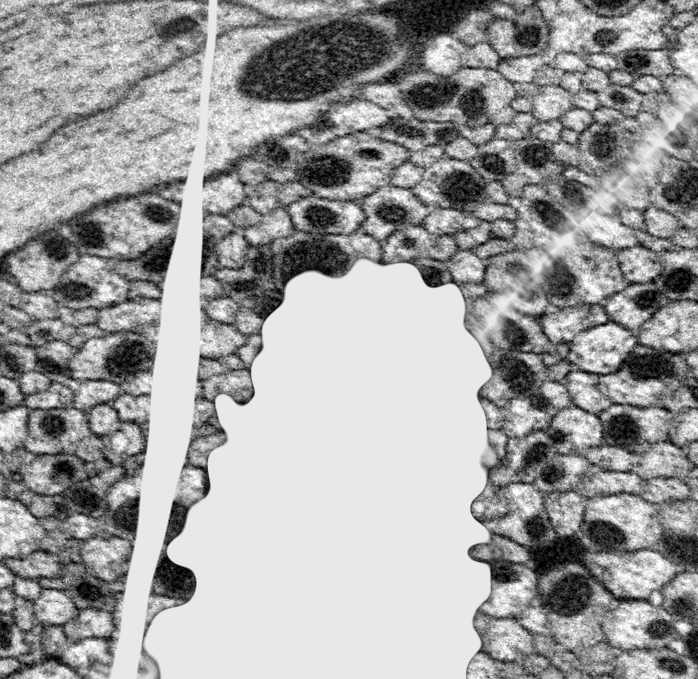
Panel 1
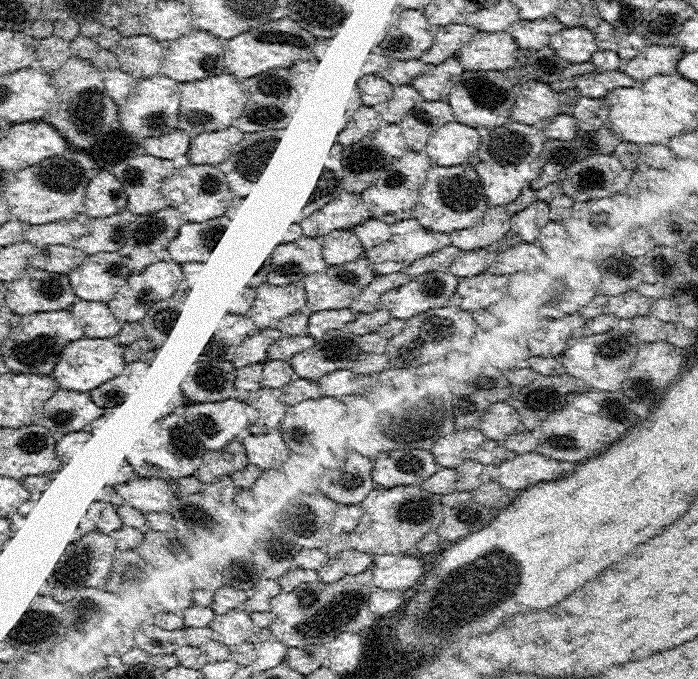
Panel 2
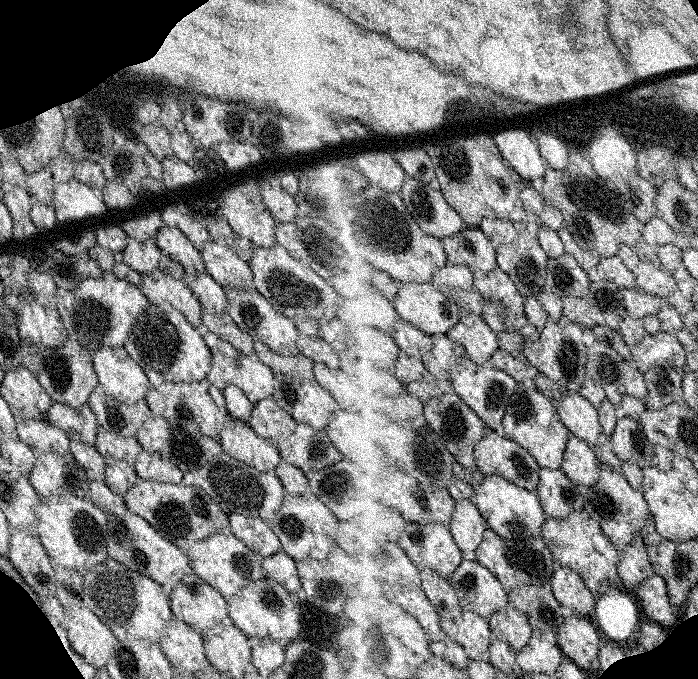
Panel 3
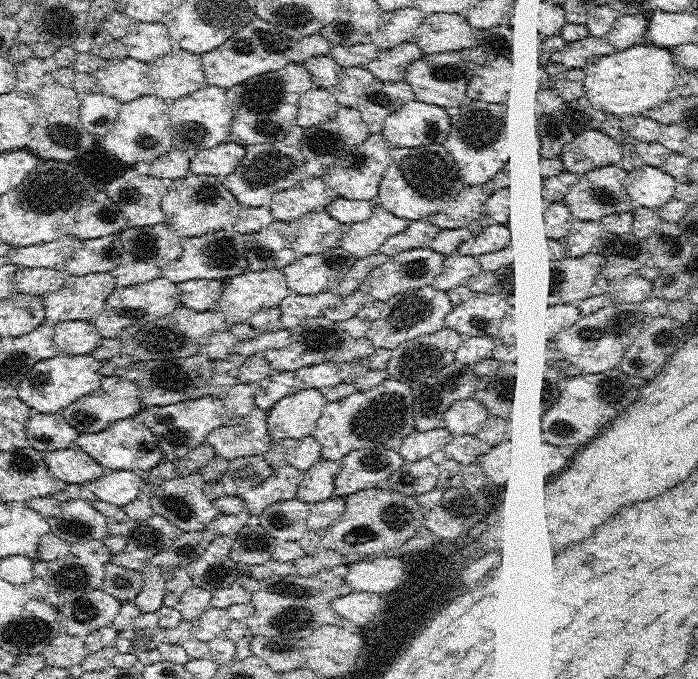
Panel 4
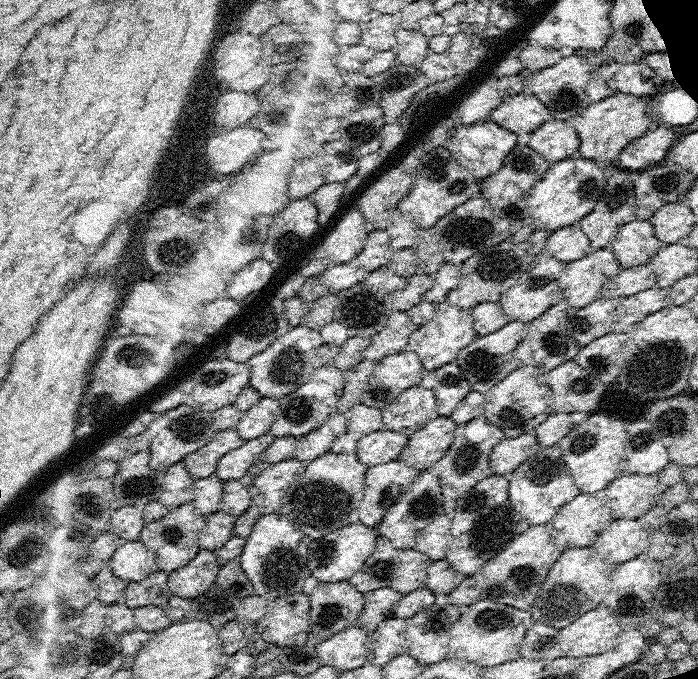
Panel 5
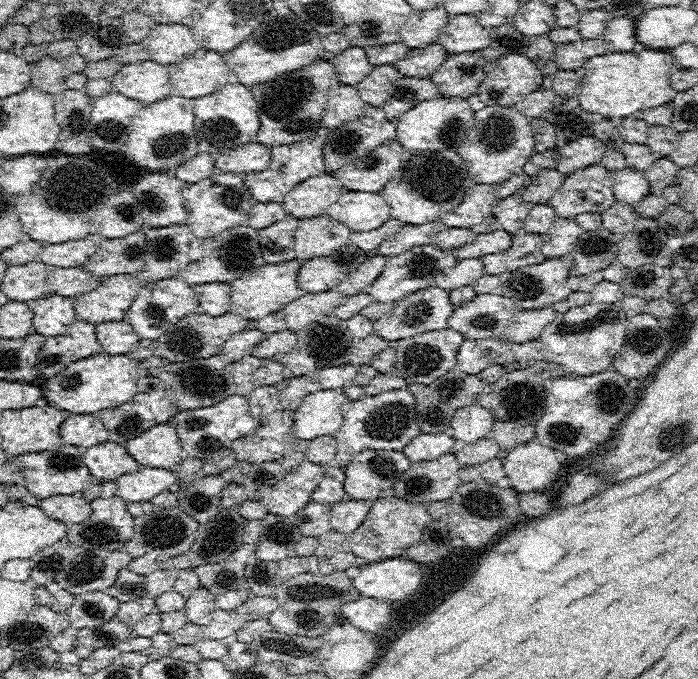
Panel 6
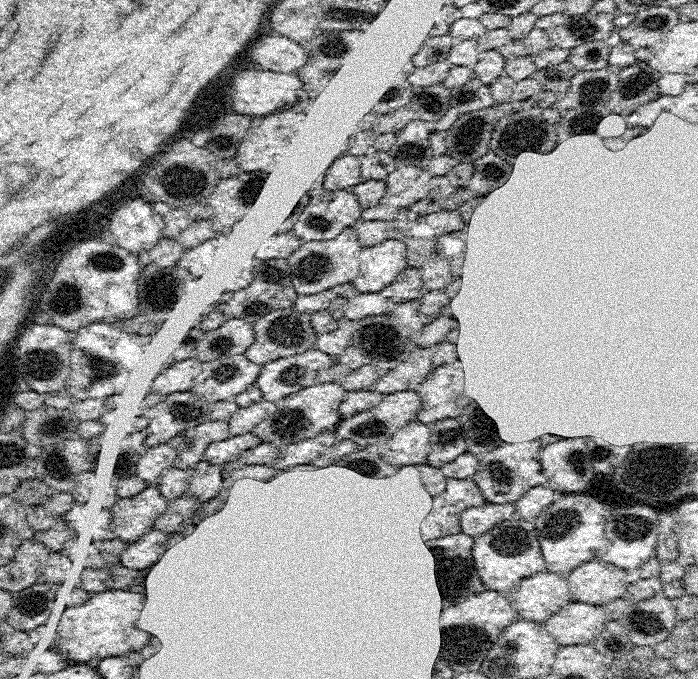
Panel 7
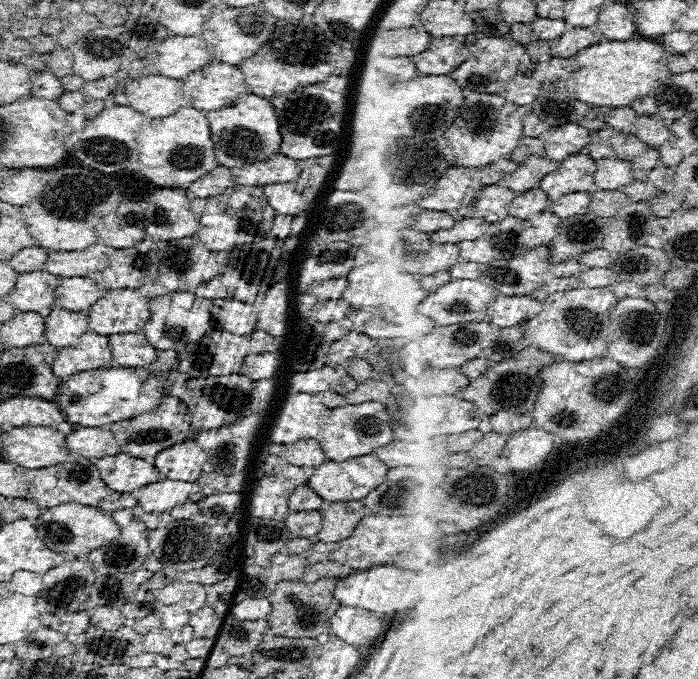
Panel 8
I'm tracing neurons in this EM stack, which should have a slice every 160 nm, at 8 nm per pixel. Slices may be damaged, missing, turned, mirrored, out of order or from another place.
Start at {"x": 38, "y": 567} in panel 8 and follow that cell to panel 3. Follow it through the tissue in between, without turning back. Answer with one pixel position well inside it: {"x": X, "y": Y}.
{"x": 677, "y": 514}

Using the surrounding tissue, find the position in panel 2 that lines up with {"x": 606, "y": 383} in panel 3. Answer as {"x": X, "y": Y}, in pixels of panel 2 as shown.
{"x": 163, "y": 536}

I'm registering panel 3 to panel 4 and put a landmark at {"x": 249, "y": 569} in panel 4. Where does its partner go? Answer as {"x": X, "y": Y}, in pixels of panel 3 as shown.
{"x": 584, "y": 269}

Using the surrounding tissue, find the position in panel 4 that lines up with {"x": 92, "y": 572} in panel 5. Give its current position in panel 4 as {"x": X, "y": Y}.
{"x": 690, "y": 189}

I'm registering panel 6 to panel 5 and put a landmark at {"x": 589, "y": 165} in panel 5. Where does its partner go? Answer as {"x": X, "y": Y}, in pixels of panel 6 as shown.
{"x": 66, "y": 401}

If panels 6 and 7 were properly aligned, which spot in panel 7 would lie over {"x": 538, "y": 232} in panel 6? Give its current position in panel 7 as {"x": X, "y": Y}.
{"x": 176, "y": 469}

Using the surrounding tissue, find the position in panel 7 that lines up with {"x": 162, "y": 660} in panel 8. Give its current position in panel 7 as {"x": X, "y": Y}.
{"x": 531, "y": 23}

